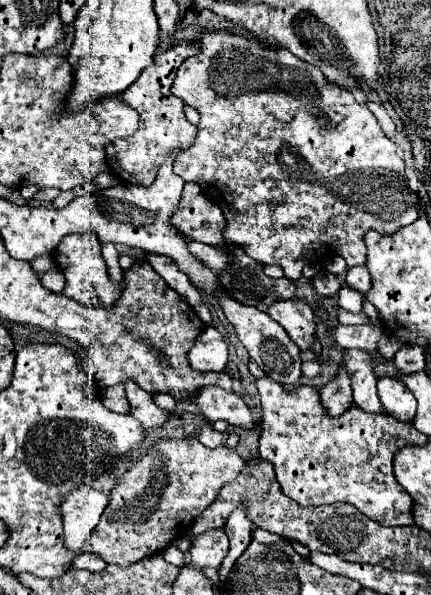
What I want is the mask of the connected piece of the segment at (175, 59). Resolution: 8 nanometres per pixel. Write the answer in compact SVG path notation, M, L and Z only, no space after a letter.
M180 42L180 44L172 46L170 50L156 54L154 64L144 68L142 74L138 76L138 80L122 94L122 100L126 104L130 104L132 108L136 108L140 114L140 126L132 136L114 140L112 144L106 146L108 168L122 182L136 184L136 186L150 186L156 180L158 168L164 164L164 160L172 152L190 148L194 144L196 126L186 120L186 116L182 112L184 102L170 92L170 86L172 86L178 66L188 56L194 56L198 52L200 52L200 46L196 42Z

